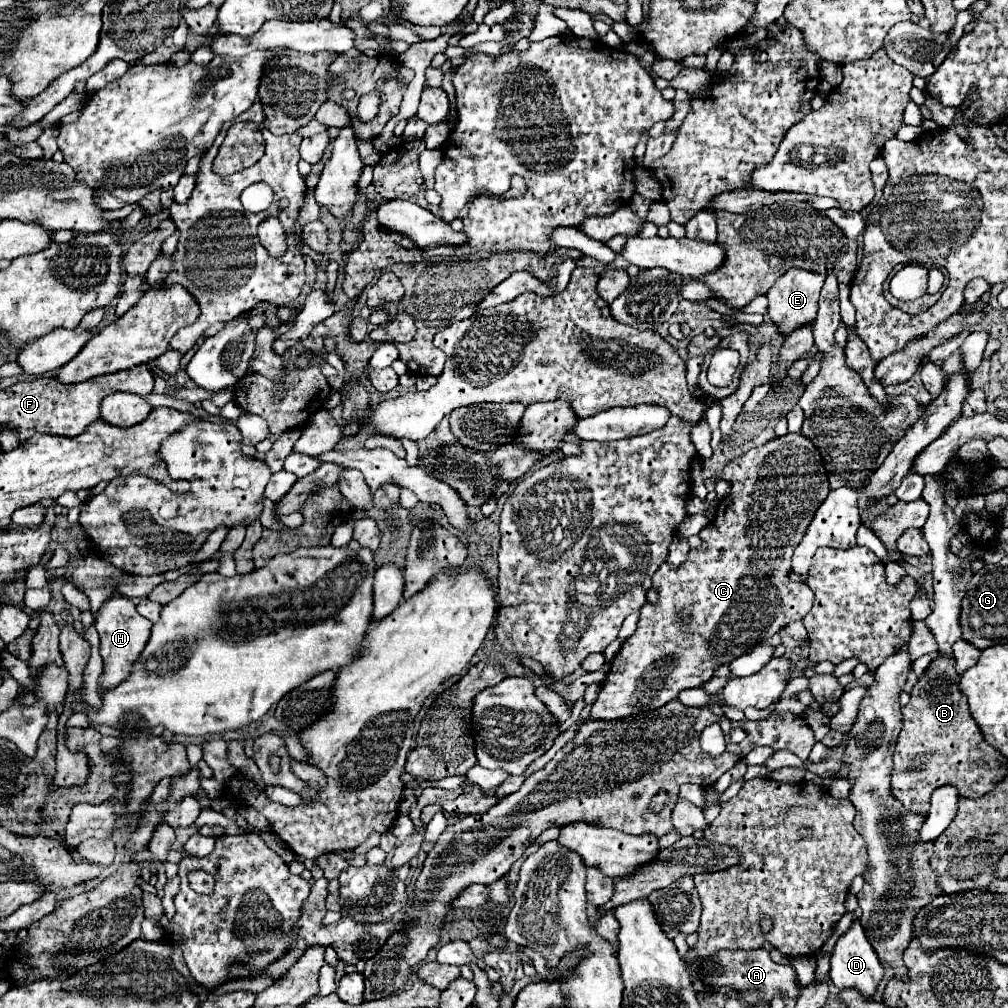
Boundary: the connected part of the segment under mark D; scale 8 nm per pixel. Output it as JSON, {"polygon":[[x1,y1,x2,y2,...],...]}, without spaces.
{"polygon":[[852,921,850,929,846,935,842,935,834,947,834,953,830,957,830,981,838,987,838,989,856,989,862,997,874,997,878,983,884,977,884,967,876,955,876,951,872,949,872,945,868,943,864,929,860,925,860,921]]}

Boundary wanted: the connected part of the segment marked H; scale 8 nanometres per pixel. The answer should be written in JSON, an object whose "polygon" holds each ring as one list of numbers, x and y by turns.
{"polygon":[[112,597,100,607,100,613,96,619,96,629,100,633,100,655,104,661,104,671,98,679,98,689,100,691,114,689,116,685,120,685,120,681,126,681,130,677,136,657,140,657,140,653,144,651,144,645,148,643,152,621,144,619,136,611,136,605,130,599]]}

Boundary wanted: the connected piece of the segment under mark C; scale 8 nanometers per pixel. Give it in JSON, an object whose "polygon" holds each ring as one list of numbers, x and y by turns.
{"polygon":[[800,433,776,437,732,459,722,469,720,479,732,483,730,493,718,503,714,519,698,533,702,545,692,547,680,567,664,563,654,573,652,585,658,589,660,601,656,605,646,603,640,609,642,615,634,635,622,643,610,663,608,677,592,705,592,719,620,719,662,707,676,699,682,689,700,687,712,679,716,667,728,665,736,657,752,651,764,639,778,633,784,625,800,621,812,609,814,593,808,585,788,579,792,553,802,541,820,501,830,493,828,475,812,441]]}

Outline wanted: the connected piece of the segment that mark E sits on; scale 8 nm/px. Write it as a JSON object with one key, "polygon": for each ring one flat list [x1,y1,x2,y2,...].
{"polygon":[[790,269,770,289,770,293,766,295,768,301,770,301,768,317,776,325,778,333,782,337,792,333,792,329,798,329,800,325,812,325,816,321,818,297,820,297,820,289,824,285,824,279,826,277,818,275,818,273,810,273,810,271,802,271,802,269]]}

